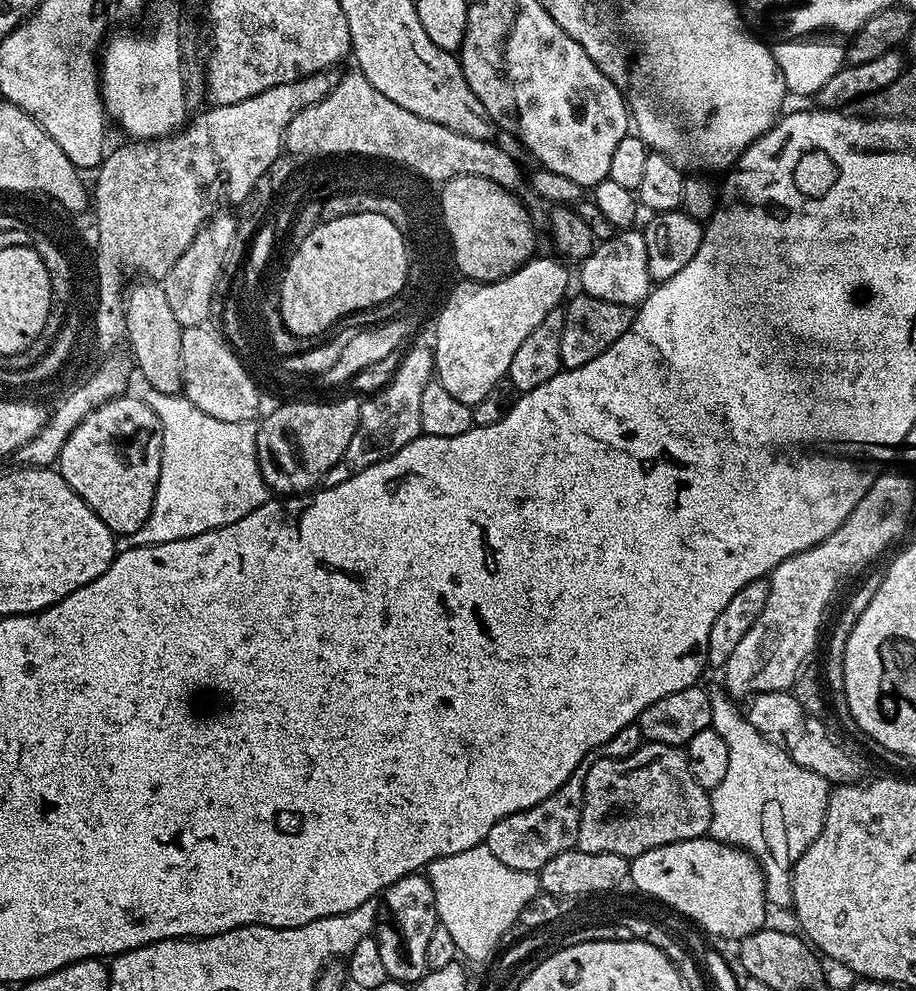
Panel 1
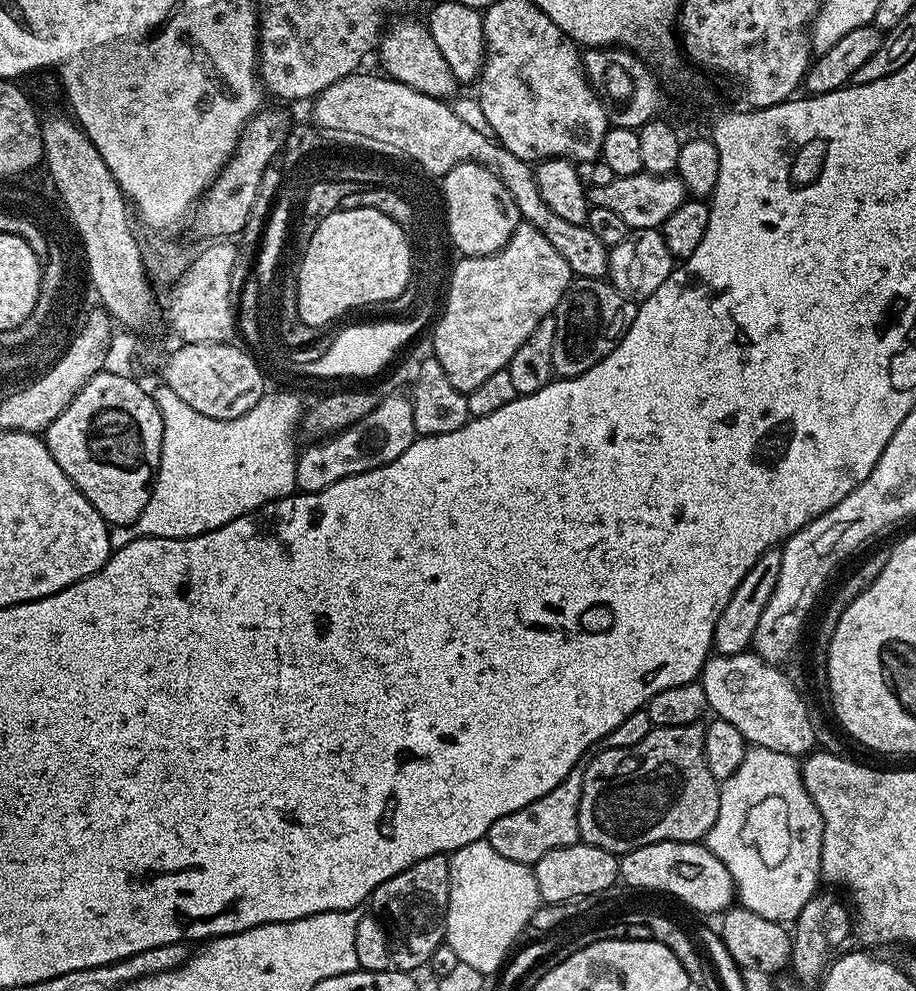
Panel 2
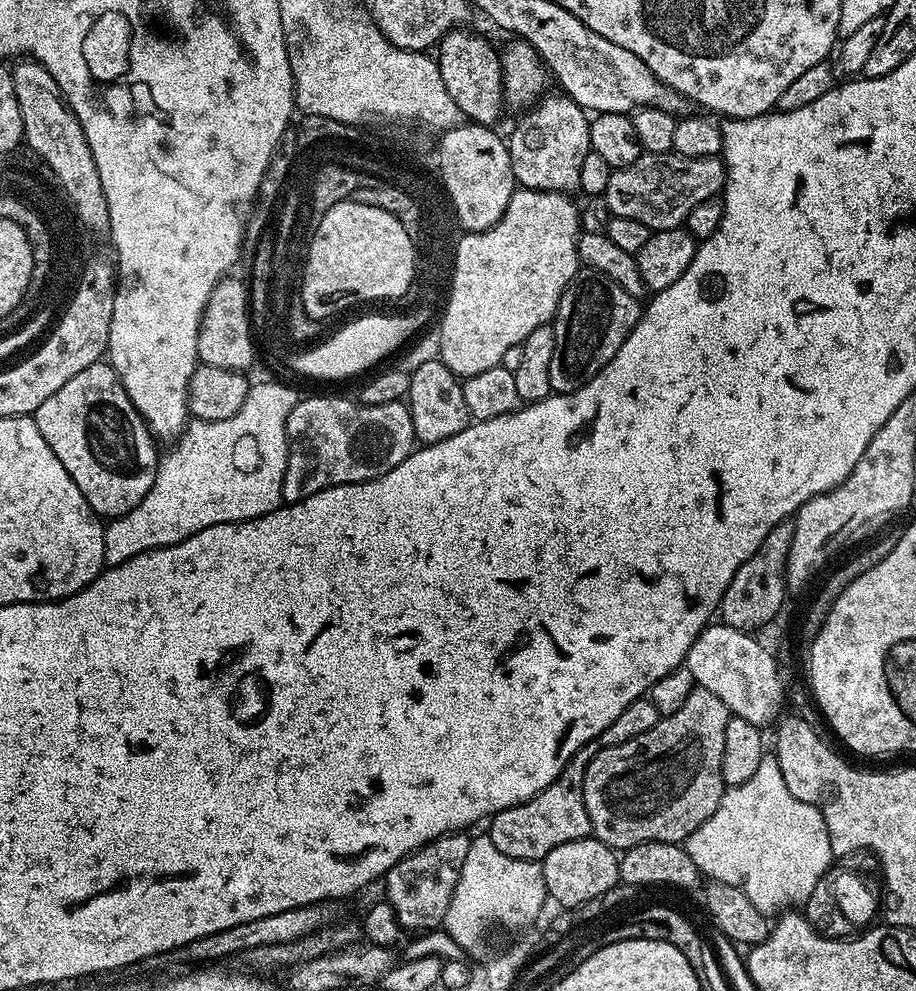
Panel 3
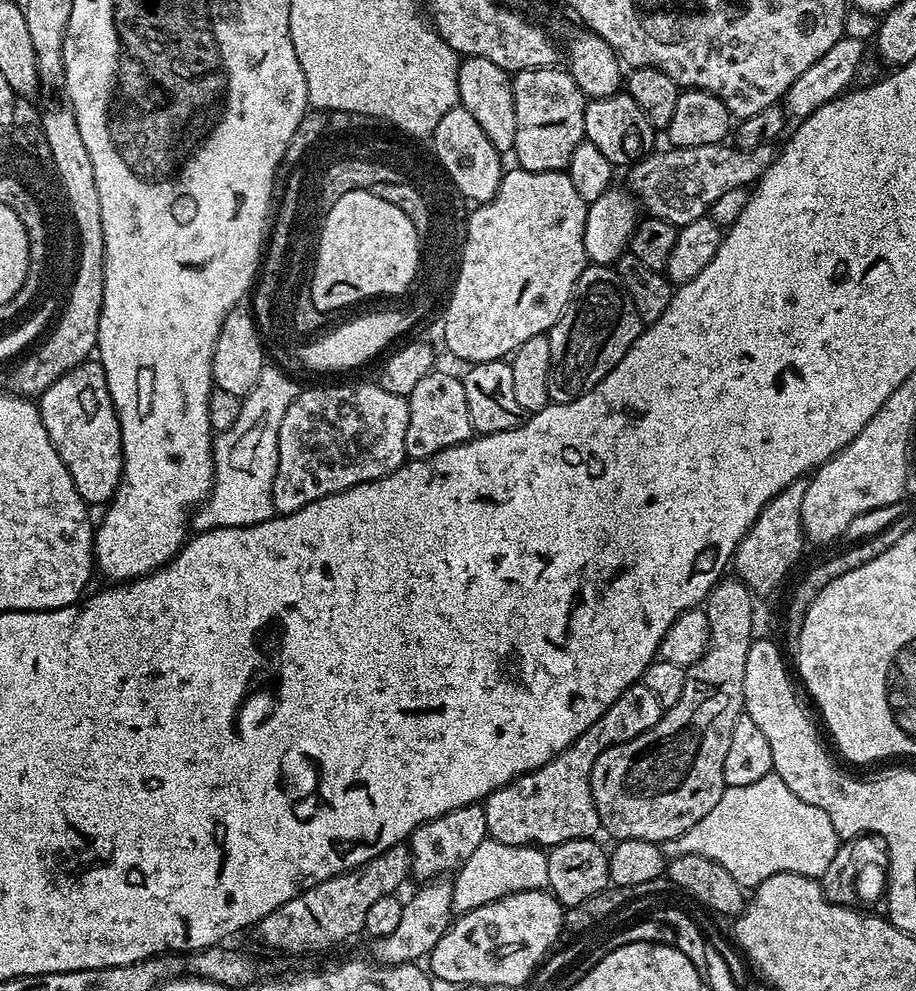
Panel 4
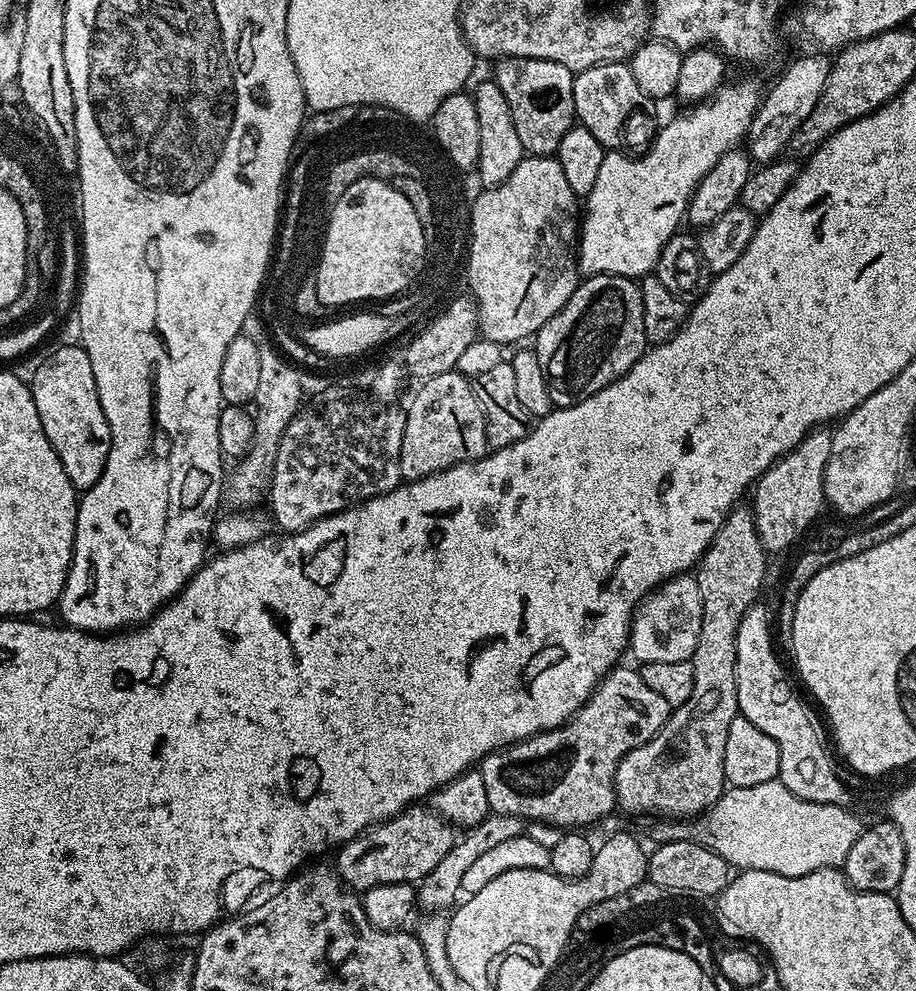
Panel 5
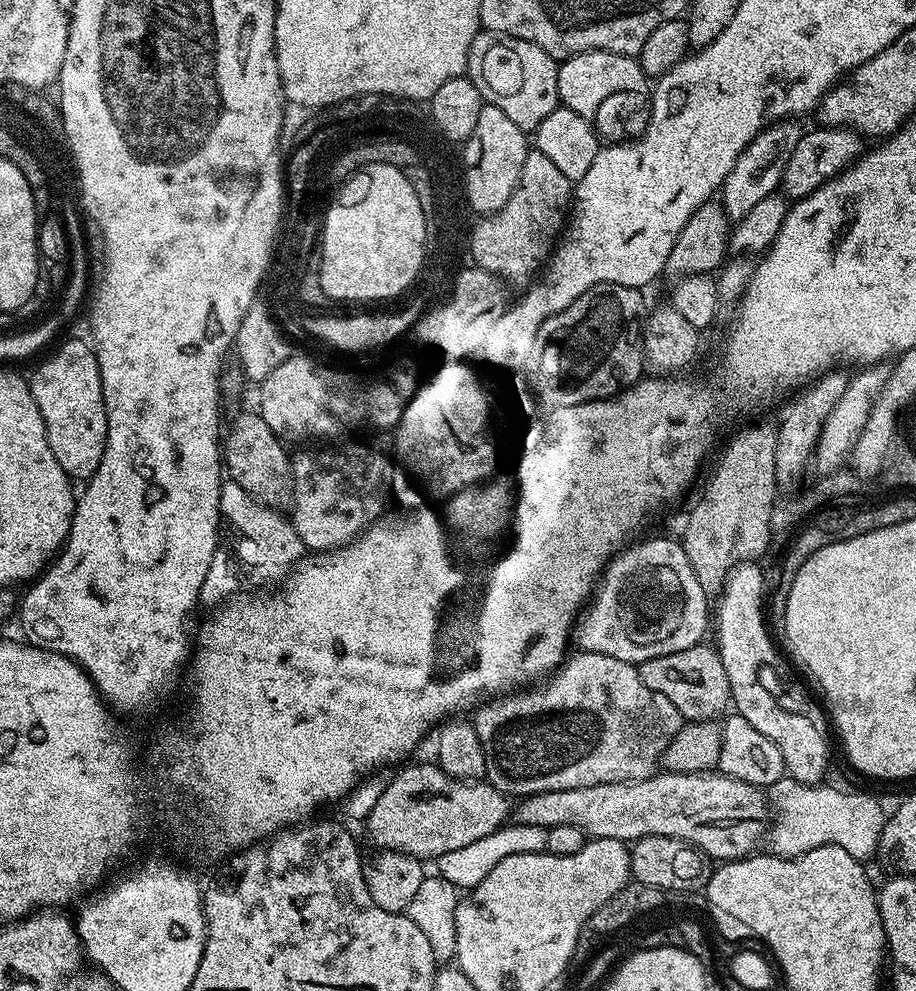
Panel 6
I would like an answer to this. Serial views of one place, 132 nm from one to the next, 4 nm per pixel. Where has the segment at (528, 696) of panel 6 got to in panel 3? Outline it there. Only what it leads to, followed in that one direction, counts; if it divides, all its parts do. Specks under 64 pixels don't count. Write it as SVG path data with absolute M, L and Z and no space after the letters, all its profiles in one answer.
M651 698L630 702L630 706L626 706L626 710L622 710L622 714L618 714L618 718L614 718L614 722L606 726L606 730L602 730L598 739L586 742L586 746L576 751L574 758L566 762L562 774L558 774L556 781L546 786L546 790L542 790L537 796L518 806L510 806L491 817L486 835L492 839L494 846L498 846L498 850L502 850L502 854L510 854L510 858L537 862L543 862L546 854L550 854L554 846L562 846L562 842L589 839L592 836L592 827L586 814L584 775L590 762L600 753L601 748L609 748L626 742L638 734L646 734L646 730L657 724L660 717L661 714Z

